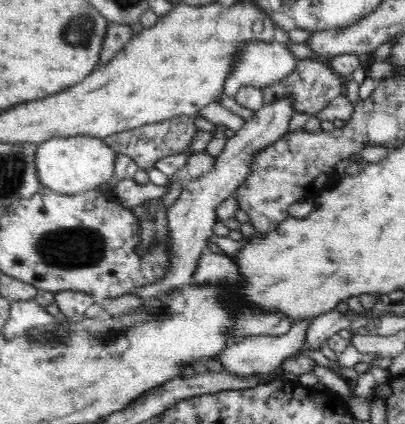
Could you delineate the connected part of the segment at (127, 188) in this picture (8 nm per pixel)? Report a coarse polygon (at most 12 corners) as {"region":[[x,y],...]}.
{"region":[[121,179],[113,191],[124,209],[156,200],[168,186]]}

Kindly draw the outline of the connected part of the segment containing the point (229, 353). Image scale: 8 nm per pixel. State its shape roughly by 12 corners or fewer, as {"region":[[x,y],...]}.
{"region":[[311,318],[280,336],[248,336],[228,344],[216,361],[228,374],[272,381],[285,359],[305,355],[316,365],[357,380],[308,347]]}

